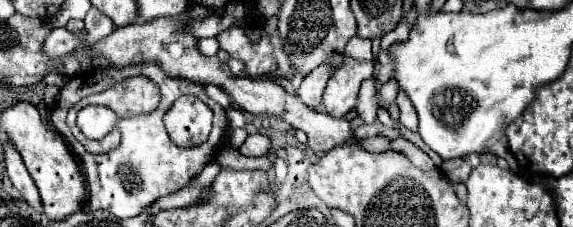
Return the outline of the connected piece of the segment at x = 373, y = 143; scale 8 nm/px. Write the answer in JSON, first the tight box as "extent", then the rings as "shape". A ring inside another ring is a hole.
{"extent":[357,137,391,151],"shape":[[[369,137],[369,139],[357,139],[357,143],[361,143],[365,149],[371,149],[371,151],[383,151],[383,149],[391,149],[389,147],[389,141],[383,139],[383,137]]]}

